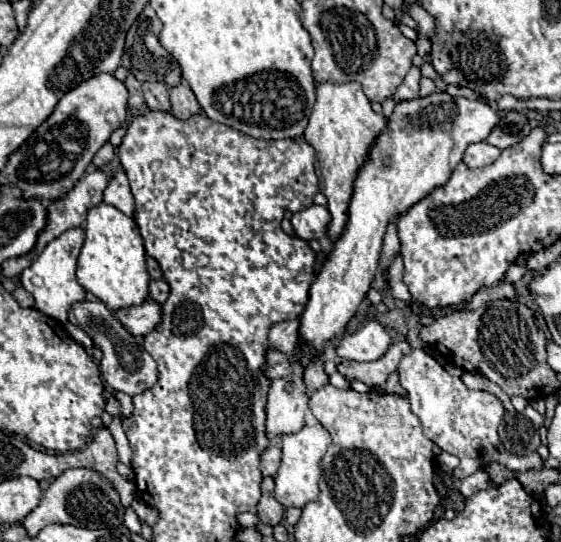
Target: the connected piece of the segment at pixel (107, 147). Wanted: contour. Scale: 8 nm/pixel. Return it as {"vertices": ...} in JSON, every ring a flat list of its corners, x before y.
{"vertices":[[107,142,107,144,103,144,101,146,101,150,93,156,93,164,97,166,97,168,101,168,101,166,105,166,105,164,109,164,109,160,115,156,115,148]]}

